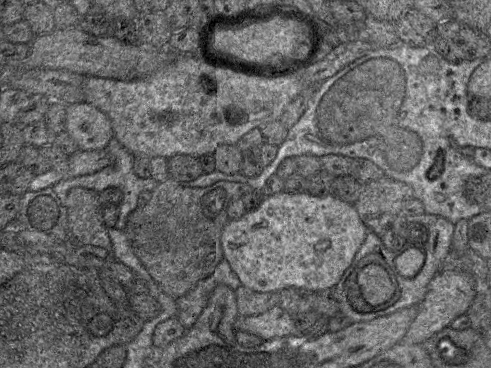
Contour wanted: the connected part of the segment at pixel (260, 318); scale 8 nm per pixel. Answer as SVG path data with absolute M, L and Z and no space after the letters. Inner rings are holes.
M279 305L259 315L238 317L235 321L235 329L250 332L263 340L296 334L294 317Z

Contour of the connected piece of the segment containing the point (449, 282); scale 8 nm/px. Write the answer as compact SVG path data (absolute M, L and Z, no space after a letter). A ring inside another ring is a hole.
M440 271L431 281L423 300L416 306L417 315L402 339L405 344L422 344L459 315L466 314L475 297L474 279L465 273Z

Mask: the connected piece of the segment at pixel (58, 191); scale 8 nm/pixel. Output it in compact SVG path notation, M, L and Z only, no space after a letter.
M112 137L105 150L110 154L111 158L111 163L108 166L92 174L81 175L74 178L64 178L55 184L52 189L60 203L65 206L67 194L73 187L83 187L96 192L102 192L108 187L118 187L122 191L123 195L119 204L119 217L117 218L117 222L114 227L124 229L128 215L141 203L146 203L149 200L151 192L157 186L158 182L152 177L141 178L135 174L133 170L134 155L115 137Z

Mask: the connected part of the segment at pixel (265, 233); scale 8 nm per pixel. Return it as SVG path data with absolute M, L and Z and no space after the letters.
M285 191L265 197L261 204L239 219L228 220L222 235L224 258L236 273L242 286L258 292L281 292L287 288L322 292L335 288L369 232L354 204L335 195L314 196L310 193Z

